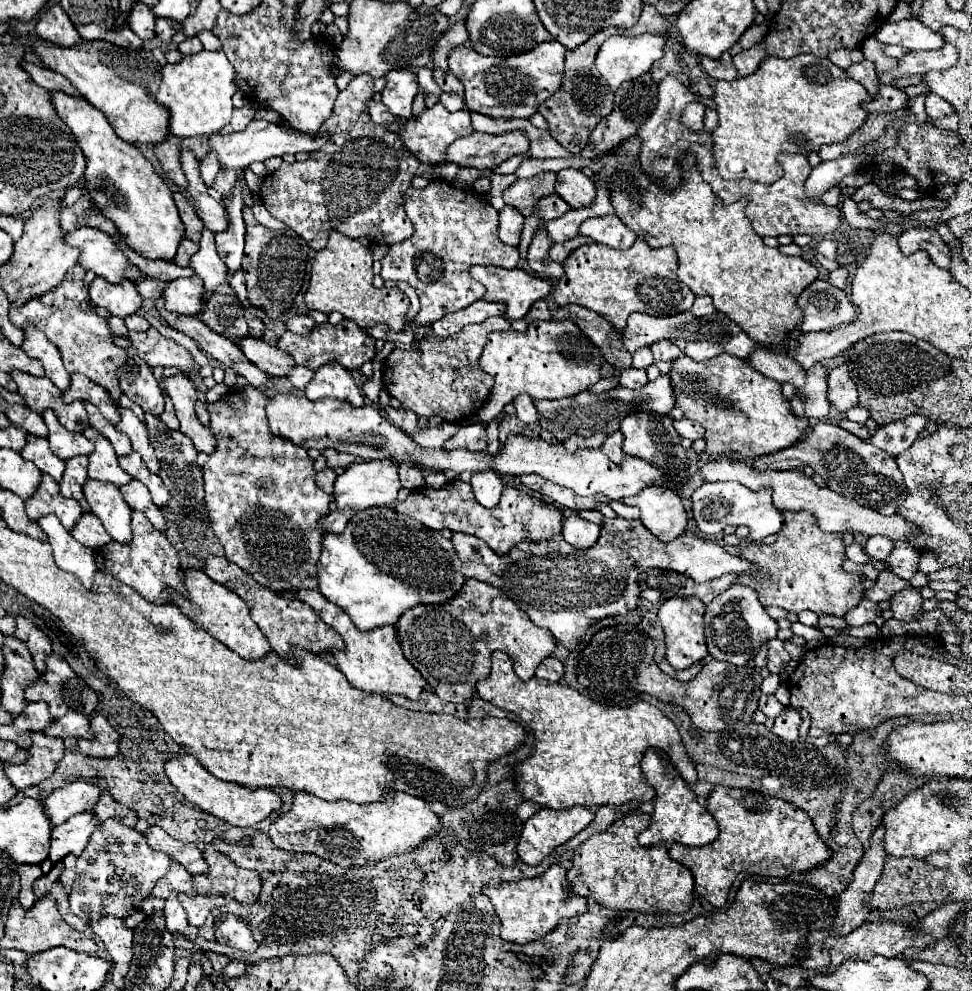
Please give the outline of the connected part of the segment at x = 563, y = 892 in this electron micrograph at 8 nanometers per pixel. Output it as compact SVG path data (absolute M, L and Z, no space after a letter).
M552 865L546 873L534 879L524 881L494 881L484 887L484 895L490 897L496 915L500 917L500 937L510 943L530 943L540 941L546 933L550 933L562 919L582 915L586 911L588 899L574 895L568 889L566 869L560 865Z

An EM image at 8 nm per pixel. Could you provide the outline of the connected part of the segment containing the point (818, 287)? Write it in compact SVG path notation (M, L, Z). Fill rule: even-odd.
M814 281L798 295L798 307L804 313L802 331L832 331L838 325L852 323L856 311L844 291L828 281Z

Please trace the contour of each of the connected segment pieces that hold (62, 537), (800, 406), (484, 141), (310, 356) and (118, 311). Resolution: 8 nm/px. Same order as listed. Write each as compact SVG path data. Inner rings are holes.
M46 515L38 521L42 531L48 535L48 543L54 549L54 561L60 569L76 575L86 589L94 587L94 575L98 571L94 563L94 551L88 551L78 543L58 521L56 515Z
M814 365L806 371L804 387L798 387L794 397L790 399L792 411L798 417L808 419L824 419L830 411L828 401L828 369L822 365Z
M508 131L502 135L472 133L468 137L456 139L448 147L448 161L460 167L494 169L512 155L528 153L530 141L524 131Z
M344 319L342 323L338 325L330 325L330 323L324 323L324 325L318 325L310 335L302 337L302 335L296 335L292 331L286 331L280 341L278 341L278 347L282 351L286 351L290 357L294 357L294 361L298 365L304 365L312 371L316 371L320 365L328 363L328 361L338 361L342 363L346 369L356 369L360 365L364 365L366 361L370 361L374 357L374 339L364 331L360 329L356 323L352 323L350 319Z
M96 277L90 285L90 299L108 309L112 315L128 317L136 313L142 305L142 297L136 291L136 285L132 281L122 283L108 283L102 277Z

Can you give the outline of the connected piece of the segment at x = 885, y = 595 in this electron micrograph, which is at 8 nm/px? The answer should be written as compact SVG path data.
M884 569L880 575L878 575L878 581L874 583L872 589L865 591L864 598L870 601L890 601L898 591L902 591L904 587L908 587L908 581L896 577L890 569Z

